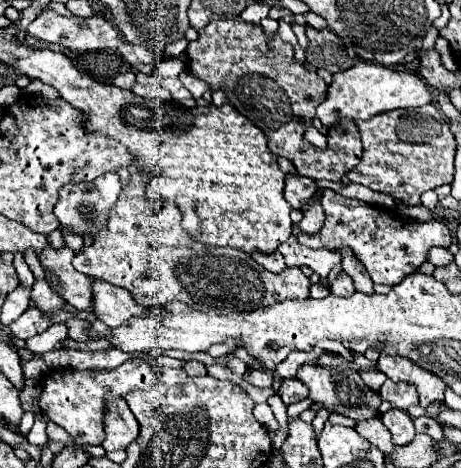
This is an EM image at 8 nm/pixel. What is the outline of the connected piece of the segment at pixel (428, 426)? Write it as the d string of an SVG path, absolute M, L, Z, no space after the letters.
M421 416L413 419L415 430L417 433L428 434L433 440L440 441L444 439L442 426L433 418Z

